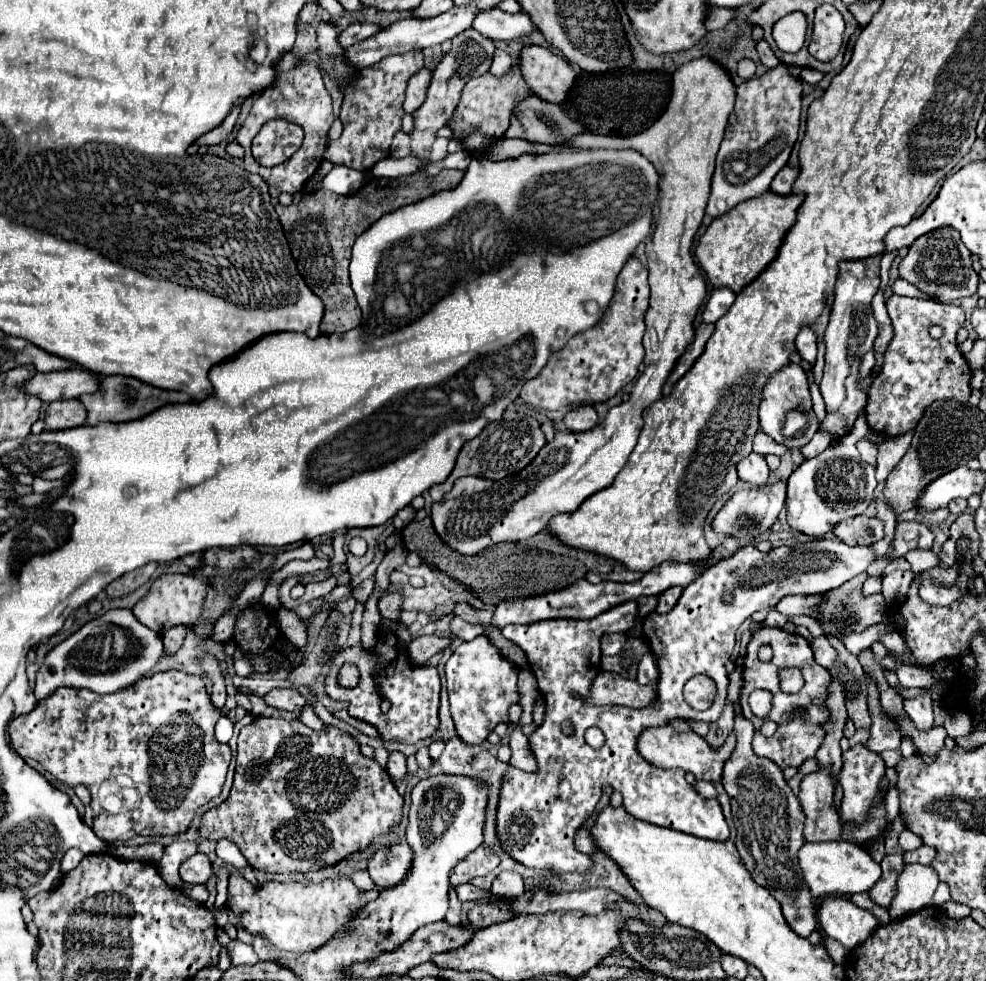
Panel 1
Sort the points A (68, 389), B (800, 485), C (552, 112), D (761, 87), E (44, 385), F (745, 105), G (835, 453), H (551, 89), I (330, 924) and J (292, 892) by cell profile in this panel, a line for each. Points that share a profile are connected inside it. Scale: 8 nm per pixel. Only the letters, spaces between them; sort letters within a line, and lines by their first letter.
A E
B G
C
D F
H
I J

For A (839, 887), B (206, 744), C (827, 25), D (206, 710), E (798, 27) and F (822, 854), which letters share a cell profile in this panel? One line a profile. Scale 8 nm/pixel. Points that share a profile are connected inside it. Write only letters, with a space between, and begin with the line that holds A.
A F
B D
C
E

